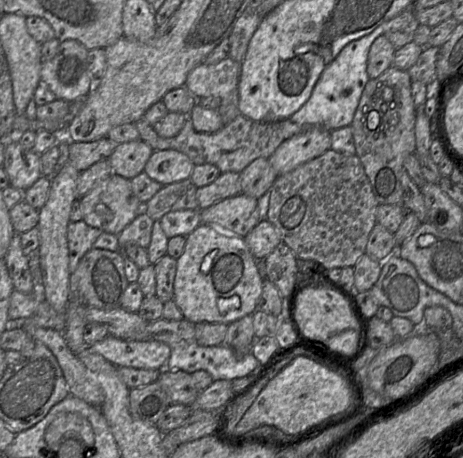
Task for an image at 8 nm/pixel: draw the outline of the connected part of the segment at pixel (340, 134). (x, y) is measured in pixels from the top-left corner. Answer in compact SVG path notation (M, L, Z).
M384 23L375 28L371 33L344 46L336 58L325 67L307 102L289 117L289 120L293 123L303 126L322 127L331 131L331 149L338 153L344 155L356 154L350 125L363 89L370 79L367 74L370 46L383 33Z

